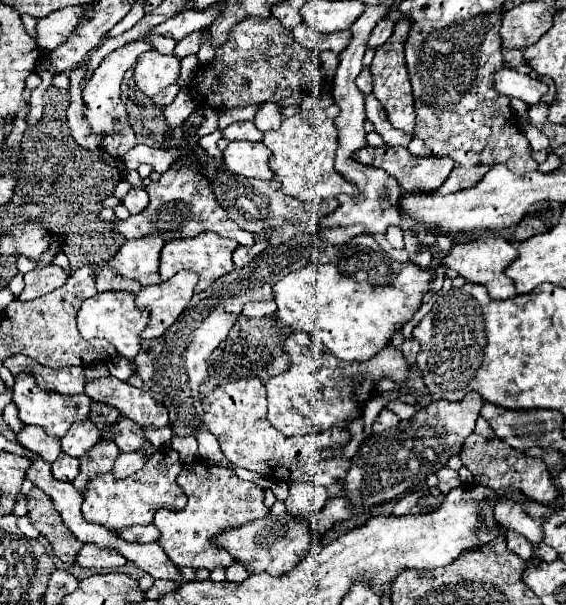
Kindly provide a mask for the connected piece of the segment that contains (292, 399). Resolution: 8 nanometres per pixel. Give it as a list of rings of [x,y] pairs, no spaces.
[[[304,332],[288,334],[284,340],[284,352],[288,352],[292,364],[280,376],[268,378],[266,398],[270,424],[286,436],[316,434],[332,426],[346,428],[348,420],[362,412],[382,376],[390,376],[396,384],[404,384],[410,372],[402,352],[392,346],[380,350],[380,356],[370,358],[368,362],[345,364],[344,360],[336,358],[330,350],[308,338]]]

